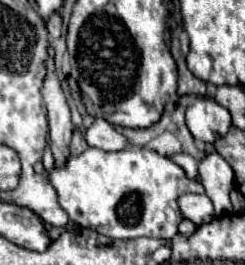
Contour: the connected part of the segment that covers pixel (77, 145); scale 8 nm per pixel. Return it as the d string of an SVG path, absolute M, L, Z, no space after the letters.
M74 130L74 132L72 132L72 142L70 142L70 152L72 152L72 154L80 154L80 152L86 150L86 148L88 148L88 144L86 144L82 132L80 132L80 130Z

